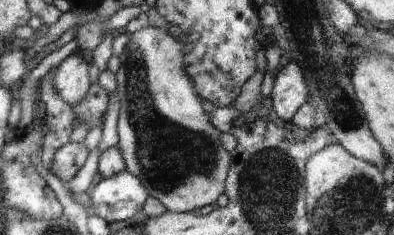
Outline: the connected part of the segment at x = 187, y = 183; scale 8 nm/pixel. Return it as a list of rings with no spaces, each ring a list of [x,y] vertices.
[[[153,26],[141,28],[133,33],[126,32],[126,36],[129,40],[122,53],[118,56],[120,59],[120,67],[114,76],[116,79],[116,90],[119,94],[121,104],[120,115],[117,121],[117,132],[119,136],[117,149],[120,151],[120,156],[124,159],[127,171],[135,175],[136,178],[139,178],[139,181],[147,189],[147,193],[156,198],[156,200],[159,200],[166,207],[167,211],[189,213],[192,210],[198,210],[198,208],[206,206],[206,204],[213,204],[222,195],[222,192],[224,192],[224,180],[226,180],[226,174],[229,173],[228,168],[231,168],[231,166],[228,166],[228,152],[220,144],[220,132],[218,132],[218,128],[214,128],[210,124],[210,118],[202,110],[200,100],[198,100],[198,96],[196,96],[196,92],[192,88],[192,82],[188,80],[189,76],[186,76],[184,74],[185,70],[182,70],[182,44],[180,44],[182,41],[174,38],[167,31],[167,28]]]

